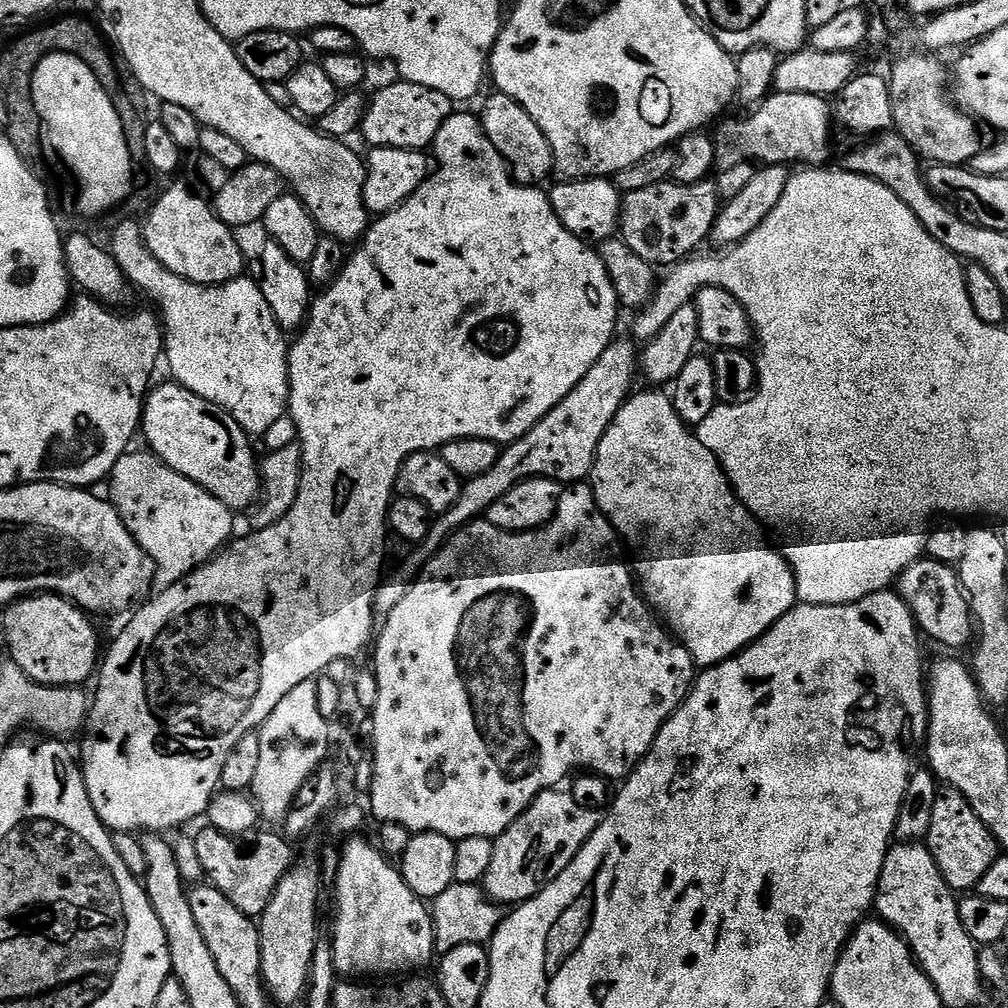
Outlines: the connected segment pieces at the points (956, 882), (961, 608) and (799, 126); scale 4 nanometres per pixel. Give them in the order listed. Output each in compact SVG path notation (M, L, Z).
M947 786L941 787L938 798L934 802L934 819L930 821L926 847L931 850L934 862L938 862L938 870L942 874L942 878L957 894L971 893L976 884L982 882L982 874L986 874L986 870L990 870L990 866L994 866L998 855L996 839L992 837L990 830L986 830L982 818L978 818L978 814L974 814L970 802L966 802L966 798L962 798L962 794L958 794L958 790Z
M931 558L915 560L898 581L900 597L910 606L916 626L925 637L937 640L948 648L964 648L973 643L974 621L968 597L960 586L957 569L951 564Z
M773 91L753 108L756 109L745 120L728 120L725 124L715 125L717 169L723 170L749 162L759 162L764 166L792 166L795 160L801 160L804 166L824 166L829 163L834 112L825 97Z

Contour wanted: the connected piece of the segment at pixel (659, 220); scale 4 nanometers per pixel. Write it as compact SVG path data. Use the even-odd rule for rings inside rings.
M711 179L699 180L697 184L681 184L665 182L654 186L645 186L642 190L623 193L620 202L619 235L628 243L630 250L638 258L642 258L649 266L664 264L671 266L691 257L703 240L707 241L712 234L716 221L716 213L722 207L722 197L717 185Z

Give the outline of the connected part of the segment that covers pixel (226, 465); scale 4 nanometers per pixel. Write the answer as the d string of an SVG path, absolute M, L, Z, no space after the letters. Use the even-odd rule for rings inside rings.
M167 382L149 391L144 401L142 417L142 436L148 439L147 447L160 459L163 464L170 466L178 474L190 478L190 482L198 482L202 490L214 494L218 502L233 510L239 508L251 509L257 503L262 492L258 456L253 451L253 441L238 422L226 410L222 410L214 402L206 402L206 398L198 398L181 384Z

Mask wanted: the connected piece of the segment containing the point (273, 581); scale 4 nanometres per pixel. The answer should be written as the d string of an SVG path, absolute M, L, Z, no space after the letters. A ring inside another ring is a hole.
M460 110L453 111L452 116L446 118L446 122L442 122L442 130L438 130L436 141L430 145L430 148L431 151L436 151L436 160L434 156L434 167L431 169L428 179L421 184L417 192L410 194L410 198L406 198L398 207L391 208L389 212L377 215L369 223L367 232L364 233L359 243L355 245L355 248L357 247L356 253L353 256L351 253L345 259L343 268L337 274L335 280L319 293L321 294L320 297L317 295L311 301L307 320L305 320L303 327L300 328L298 335L295 337L297 340L295 341L293 339L291 341L288 350L288 407L290 409L290 420L292 416L293 422L296 423L296 432L300 435L301 441L299 440L299 443L302 445L300 489L298 490L298 498L294 502L294 506L290 506L288 513L278 523L271 524L268 528L253 531L251 533L253 536L244 536L241 540L239 538L233 539L227 547L217 552L207 564L203 564L201 568L194 569L189 576L182 578L174 586L157 591L151 599L141 603L131 613L131 616L133 615L132 621L121 630L120 637L113 642L112 649L109 652L107 649L106 655L99 665L98 681L100 680L100 689L96 692L96 700L94 696L94 699L91 701L90 711L86 721L86 731L83 733L83 736L85 736L84 756L82 752L82 767L84 770L84 781L86 782L86 788L90 794L90 800L94 806L94 810L98 814L100 821L104 823L104 827L113 833L168 834L171 828L180 828L183 824L188 824L191 820L198 819L199 816L201 819L207 813L209 804L212 803L220 788L222 766L226 766L226 758L230 758L230 750L234 750L234 746L238 746L238 742L242 742L242 738L246 734L260 729L266 722L266 718L270 718L270 714L274 714L274 706L278 706L278 702L282 702L282 698L286 698L286 694L290 694L290 690L294 690L294 686L302 686L302 682L306 682L307 680L316 680L321 674L327 673L330 662L334 662L338 658L355 661L357 659L356 655L367 644L369 647L373 643L374 628L372 632L372 624L374 625L376 619L375 613L372 611L372 603L376 597L376 590L382 583L380 567L383 566L384 562L386 563L384 539L386 537L386 525L388 522L388 506L394 499L399 470L403 463L406 462L408 456L418 454L419 452L435 453L446 442L454 442L458 438L486 438L490 442L501 446L512 444L518 438L525 436L530 430L534 430L534 426L538 426L538 422L542 422L542 418L546 418L546 414L550 414L550 410L554 410L554 406L558 406L558 402L562 402L562 398L566 398L566 394L570 394L574 390L577 382L588 373L590 366L594 366L594 362L598 362L598 358L602 358L602 354L611 346L614 337L617 335L616 308L618 309L618 301L616 299L616 291L606 274L606 266L599 251L595 247L589 246L585 241L579 240L574 234L570 234L570 230L566 230L566 226L562 226L558 214L554 214L554 206L550 202L548 192L543 187L517 184L512 179L508 167L504 163L504 159L500 157L498 150L490 142L488 135L484 133L481 117L479 115L471 116L470 113L460 112Z

